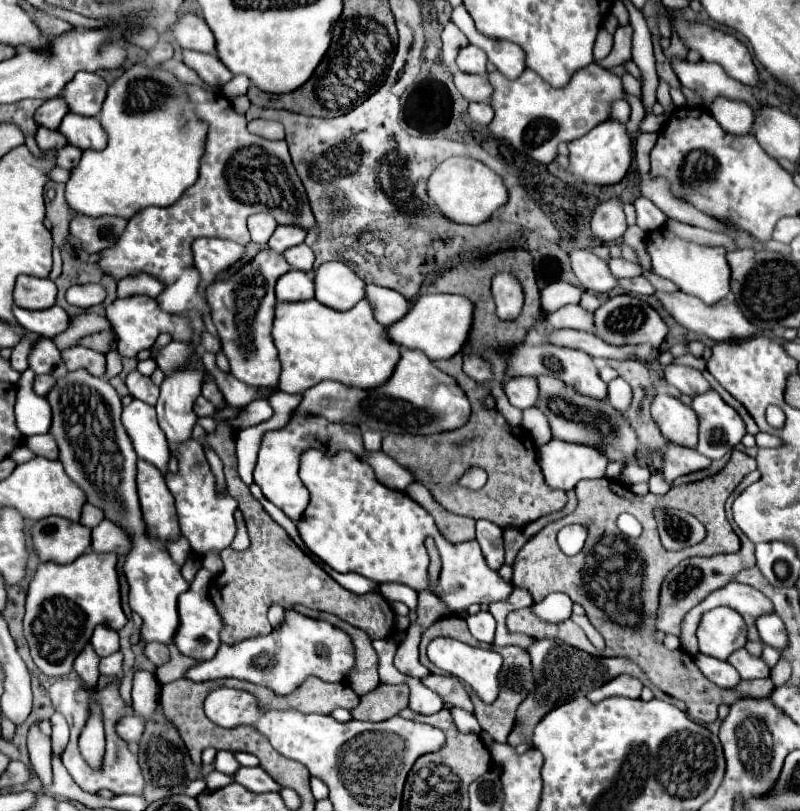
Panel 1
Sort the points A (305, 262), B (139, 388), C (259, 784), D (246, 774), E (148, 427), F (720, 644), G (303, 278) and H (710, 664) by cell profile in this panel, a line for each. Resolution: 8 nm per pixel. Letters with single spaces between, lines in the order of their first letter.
A
B
C D
E
F
G
H

